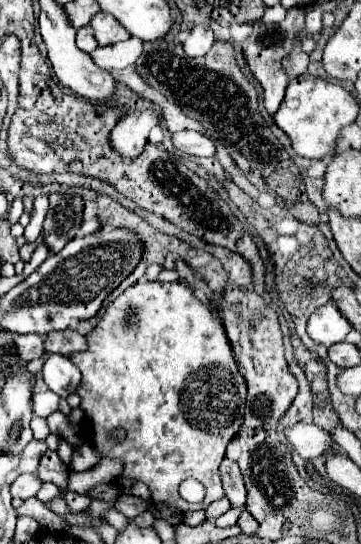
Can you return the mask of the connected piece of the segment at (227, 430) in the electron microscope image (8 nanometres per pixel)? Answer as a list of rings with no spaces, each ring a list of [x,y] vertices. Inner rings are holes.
[[[140,280],[138,284],[130,286],[122,296],[118,296],[114,302],[110,302],[106,314],[102,316],[98,326],[88,334],[86,340],[90,342],[90,350],[86,350],[82,354],[72,354],[70,360],[82,372],[82,390],[78,390],[78,396],[82,398],[80,406],[86,410],[86,416],[92,420],[92,432],[94,432],[92,440],[94,440],[94,446],[102,452],[102,456],[116,456],[116,458],[124,460],[124,472],[122,472],[124,478],[144,482],[150,488],[154,502],[164,502],[164,504],[168,504],[168,506],[172,506],[172,508],[176,508],[180,512],[186,512],[186,510],[206,510],[208,504],[212,504],[214,500],[224,498],[224,490],[222,490],[220,476],[218,476],[218,466],[220,466],[220,462],[224,458],[228,440],[232,440],[238,434],[240,424],[242,424],[244,402],[246,402],[246,380],[240,374],[238,364],[236,364],[236,360],[232,356],[232,348],[230,348],[228,338],[226,338],[224,326],[216,320],[216,316],[208,310],[208,306],[202,304],[194,296],[194,292],[186,284],[182,284],[182,282],[148,282],[148,280]],[[116,428],[124,428],[126,430],[126,438],[122,442],[116,442],[114,438],[110,438],[110,432],[116,430]],[[186,478],[196,478],[196,480],[200,480],[204,484],[204,488],[206,488],[204,502],[188,504],[186,500],[180,498],[178,486]]]

